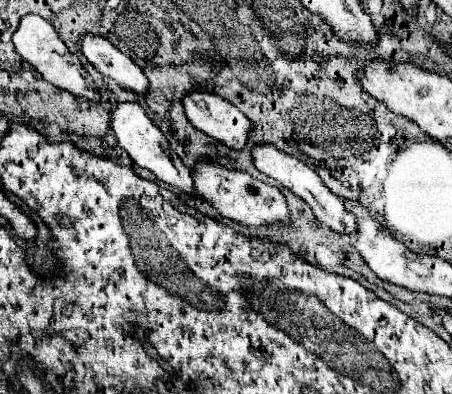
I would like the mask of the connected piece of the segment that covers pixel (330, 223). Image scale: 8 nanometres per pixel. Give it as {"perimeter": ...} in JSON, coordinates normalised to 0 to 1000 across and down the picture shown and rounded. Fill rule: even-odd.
{"perimeter":[[[569,368],[560,373],[560,414],[564,424],[586,439],[591,449],[608,454],[617,470],[626,470],[631,480],[648,485],[657,500],[666,500],[692,536],[692,546],[719,566],[728,581],[737,581],[750,596],[777,596],[790,591],[790,556],[781,556],[781,541],[768,536],[763,525],[763,505],[746,500],[741,490],[732,490],[732,480],[710,459],[710,449],[701,444],[701,434],[692,434],[688,424],[679,424],[670,409],[608,378],[604,368]]]}

